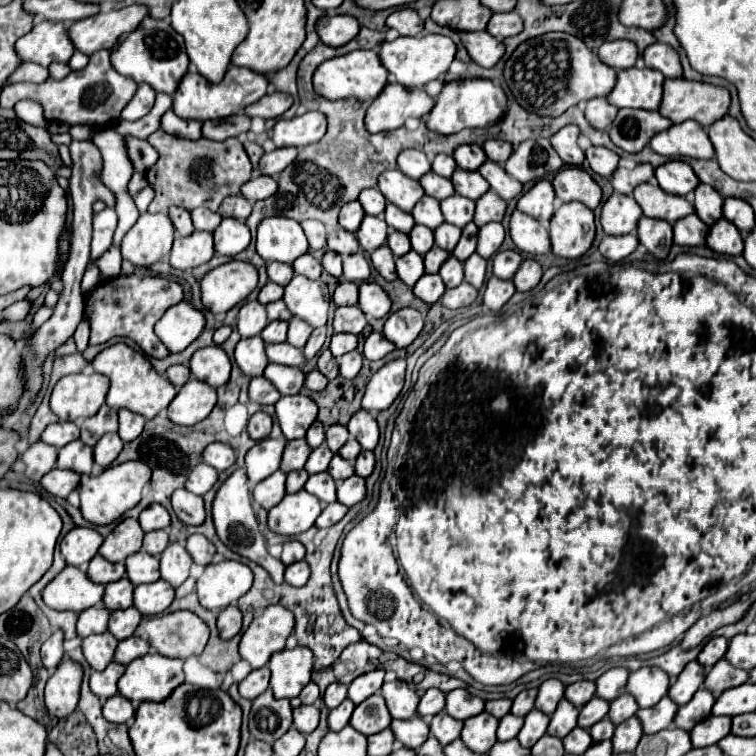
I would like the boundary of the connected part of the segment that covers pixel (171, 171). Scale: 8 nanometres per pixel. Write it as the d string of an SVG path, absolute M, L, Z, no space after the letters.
M155 131L147 139L159 153L159 161L155 167L147 171L149 187L155 191L155 199L149 205L149 213L167 211L167 207L177 205L187 211L195 207L207 207L217 211L221 201L231 195L239 195L241 185L251 179L251 161L239 139L227 141L211 141L211 139L179 139L175 135L167 135L165 131Z

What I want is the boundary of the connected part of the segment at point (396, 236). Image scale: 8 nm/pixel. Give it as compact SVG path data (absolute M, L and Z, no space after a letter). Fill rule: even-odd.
M391 231L389 233L389 239L387 239L387 245L389 245L389 249L393 251L395 257L401 257L401 255L405 255L405 253L411 251L409 235L407 233L401 233L401 231Z

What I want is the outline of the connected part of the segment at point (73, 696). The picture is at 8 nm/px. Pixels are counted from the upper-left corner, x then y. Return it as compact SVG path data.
M65 659L45 685L45 705L53 717L67 717L79 703L79 687L83 679L81 665Z

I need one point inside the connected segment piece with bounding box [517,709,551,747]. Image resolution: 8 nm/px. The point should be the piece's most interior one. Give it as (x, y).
(535, 725)

